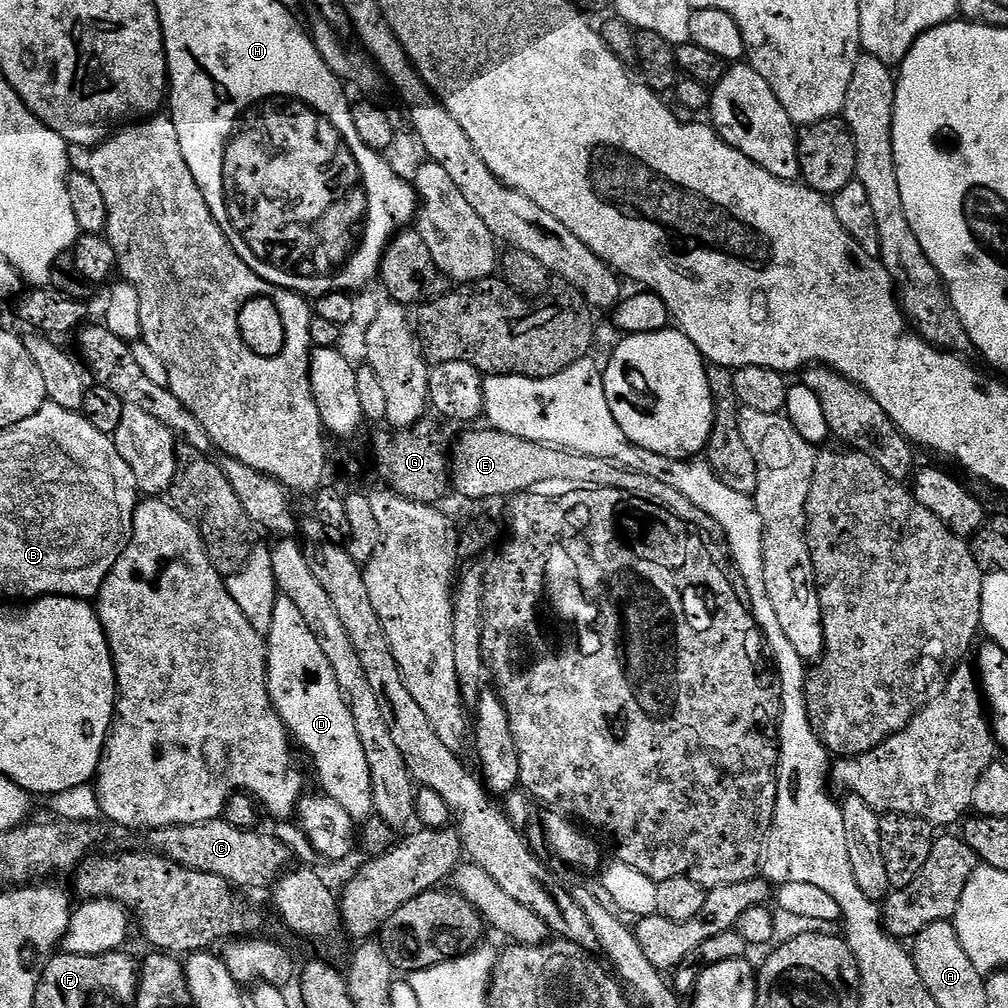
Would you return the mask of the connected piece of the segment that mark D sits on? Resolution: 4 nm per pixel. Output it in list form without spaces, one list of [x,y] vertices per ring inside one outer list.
[[[287,595],[275,601],[267,623],[268,693],[272,704],[299,751],[312,756],[323,793],[342,805],[353,820],[363,822],[374,812],[369,762],[358,738],[353,712],[348,709],[338,678],[334,678],[334,666],[322,654],[322,646],[318,646],[318,638],[306,626],[302,610]]]

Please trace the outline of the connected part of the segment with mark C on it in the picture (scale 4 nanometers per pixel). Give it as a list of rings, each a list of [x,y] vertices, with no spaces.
[[[225,818],[218,820],[207,820],[197,824],[170,824],[165,828],[157,828],[151,833],[151,847],[155,851],[166,855],[174,862],[186,866],[190,870],[198,870],[206,874],[214,874],[218,878],[227,880],[229,884],[237,889],[264,888],[275,885],[278,877],[289,867],[290,851],[283,845],[271,831],[256,832],[255,827],[239,828],[232,825]]]

